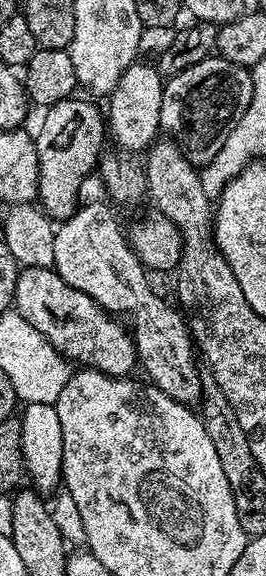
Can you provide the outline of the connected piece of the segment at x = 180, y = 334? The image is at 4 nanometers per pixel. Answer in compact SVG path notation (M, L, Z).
M101 202L78 205L74 213L56 227L53 247L55 269L64 282L95 300L95 304L110 314L133 317L131 333L140 369L145 369L144 377L171 396L171 400L200 403L201 370L186 315L172 301L164 302L153 291L147 268L137 259L116 216Z

